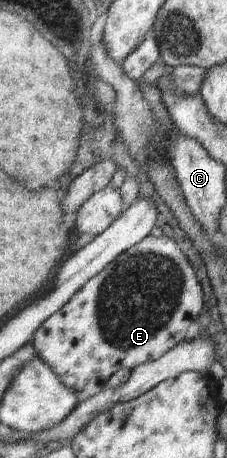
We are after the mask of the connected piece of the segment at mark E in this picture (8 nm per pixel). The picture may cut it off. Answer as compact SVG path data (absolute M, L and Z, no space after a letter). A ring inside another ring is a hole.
M149 236L123 252L100 274L91 278L68 304L55 312L34 335L35 348L40 358L51 364L53 372L77 394L79 401L87 401L108 389L108 381L121 368L133 370L141 364L158 360L167 354L175 344L185 341L187 328L203 308L201 286L189 260L173 240Z

